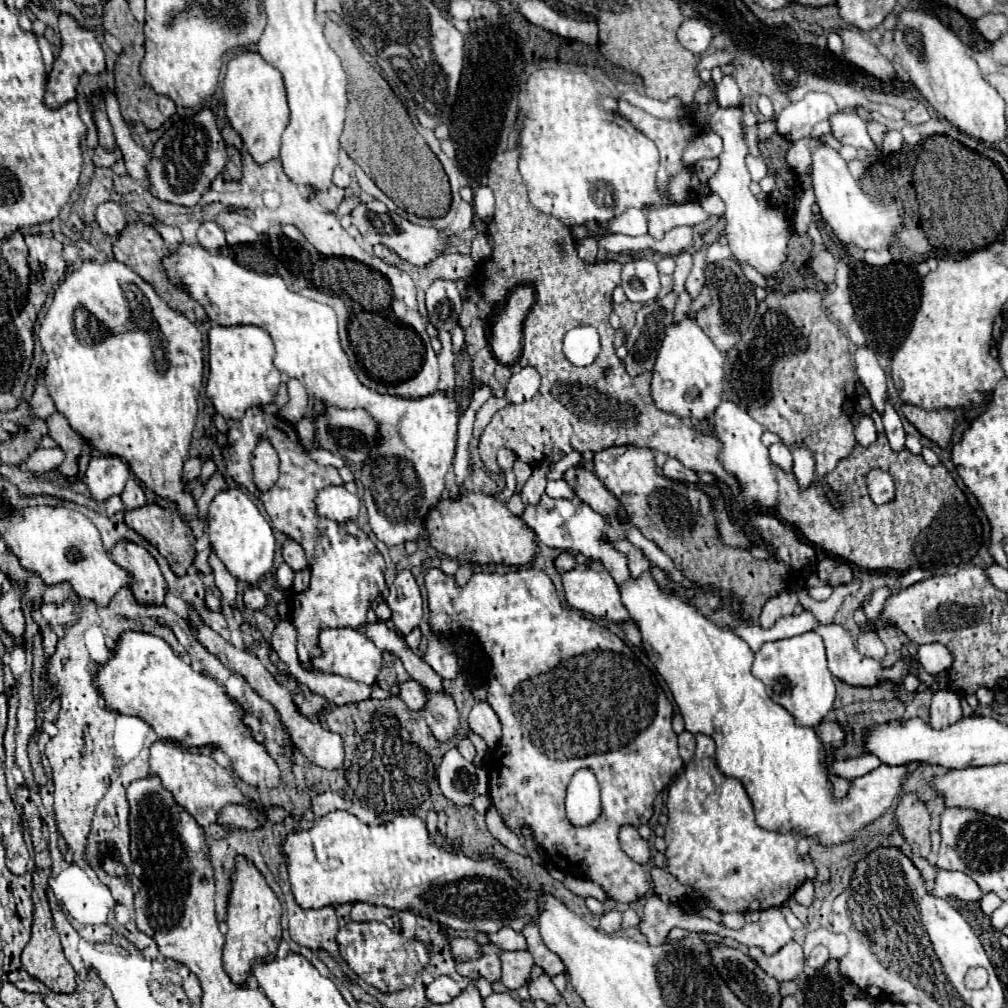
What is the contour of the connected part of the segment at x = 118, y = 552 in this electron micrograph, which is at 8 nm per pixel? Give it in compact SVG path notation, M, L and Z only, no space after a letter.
M119 542L111 552L111 560L131 576L131 592L139 604L163 604L167 594L165 578L155 558L141 546Z

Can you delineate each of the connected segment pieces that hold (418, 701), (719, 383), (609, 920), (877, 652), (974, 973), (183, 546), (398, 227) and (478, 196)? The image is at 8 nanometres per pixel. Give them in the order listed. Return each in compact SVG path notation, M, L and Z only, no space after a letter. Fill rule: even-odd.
M407 680L399 684L399 698L411 708L411 710L421 710L425 704L425 690L419 686L415 680Z
M685 314L677 324L665 328L665 338L653 366L651 396L659 410L681 418L709 418L721 402L723 392L723 354L713 346L709 336L697 326L695 318Z
M619 910L605 912L601 916L601 930L607 934L615 934L617 930L621 930L621 920L623 920L623 912L619 912Z
M861 632L859 634L859 640L857 640L857 650L863 654L863 656L869 656L877 662L881 662L887 654L885 650L885 644L879 640L879 636L875 632Z
M971 968L965 976L965 985L970 989L980 989L986 986L988 973L984 968Z
M147 504L147 506L125 512L125 524L137 534L141 534L149 544L153 544L159 550L159 554L169 562L171 570L177 576L185 576L185 572L195 560L195 536L189 524L183 522L183 518L177 512L165 510L157 504Z
M379 200L367 202L367 204L359 204L353 212L353 222L359 228L359 232L363 234L363 238L369 244L383 244L389 250L393 250L399 258L407 260L413 266L427 266L431 264L437 256L445 254L451 248L451 238L447 234L443 234L443 230L433 228L433 226L421 226L421 224L413 224L407 218L397 216L395 212L389 212L387 206Z
M481 186L477 192L475 192L475 198L473 198L473 208L475 208L475 214L489 222L491 216L493 216L493 192L489 186Z

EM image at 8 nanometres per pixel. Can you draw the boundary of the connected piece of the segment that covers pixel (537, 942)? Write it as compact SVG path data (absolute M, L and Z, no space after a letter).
M529 924L527 928L523 928L523 936L527 938L527 946L529 946L529 952L531 952L533 960L535 960L535 964L539 968L543 968L543 972L547 976L553 978L557 974L563 974L565 966L563 966L561 958L547 950L547 946L543 944L543 940L539 936L539 928L535 924Z

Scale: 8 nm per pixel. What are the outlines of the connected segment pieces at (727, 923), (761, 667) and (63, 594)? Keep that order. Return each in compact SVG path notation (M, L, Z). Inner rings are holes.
M721 912L721 926L731 930L741 930L745 926L745 914L741 912Z
M817 632L763 644L761 650L755 654L753 676L767 686L769 696L785 710L789 710L801 726L817 726L833 708L836 687L827 668L823 640Z
M67 582L49 586L43 592L43 604L65 604L71 598L71 586Z

